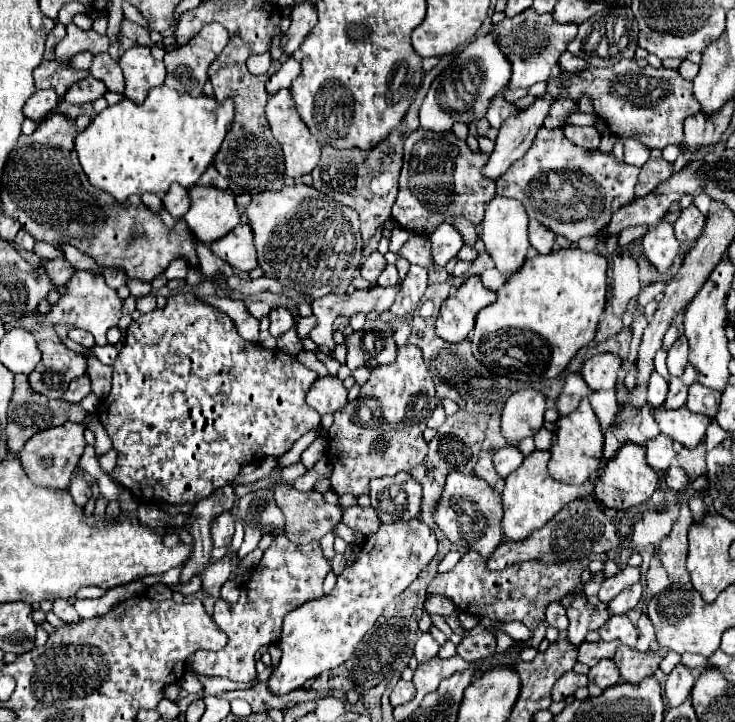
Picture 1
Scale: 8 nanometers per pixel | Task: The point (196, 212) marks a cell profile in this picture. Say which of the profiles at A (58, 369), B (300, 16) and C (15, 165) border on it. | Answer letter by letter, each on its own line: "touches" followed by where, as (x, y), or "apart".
A: apart
B: apart
C: touches (189, 229)

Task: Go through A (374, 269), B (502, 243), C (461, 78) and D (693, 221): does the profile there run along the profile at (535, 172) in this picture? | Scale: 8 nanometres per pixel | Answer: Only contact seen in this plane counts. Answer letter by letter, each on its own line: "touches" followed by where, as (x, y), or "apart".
A: apart
B: touches (518, 201)
C: apart
D: apart

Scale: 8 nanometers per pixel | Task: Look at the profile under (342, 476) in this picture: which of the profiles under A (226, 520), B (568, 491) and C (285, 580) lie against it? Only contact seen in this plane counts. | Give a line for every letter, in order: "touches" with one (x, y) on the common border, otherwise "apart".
A: apart
B: apart
C: apart

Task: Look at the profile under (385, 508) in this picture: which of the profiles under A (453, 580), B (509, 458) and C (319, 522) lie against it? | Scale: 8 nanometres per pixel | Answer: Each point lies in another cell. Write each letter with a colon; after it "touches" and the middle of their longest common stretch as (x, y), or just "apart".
A: apart
B: apart
C: apart

